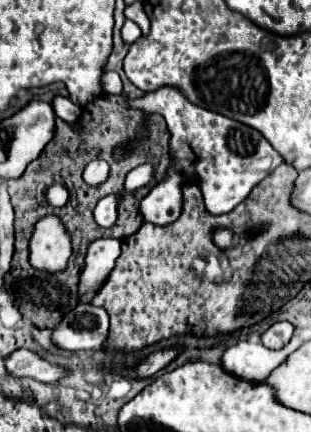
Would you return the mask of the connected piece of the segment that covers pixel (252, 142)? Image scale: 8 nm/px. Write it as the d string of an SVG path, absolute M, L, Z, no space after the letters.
M160 87L158 91L146 93L142 99L132 99L130 107L162 115L170 131L172 167L168 167L164 181L160 181L160 185L154 185L150 193L140 201L138 211L144 223L158 227L174 223L182 213L182 187L184 183L194 181L194 175L198 179L202 195L206 197L206 209L212 215L228 213L282 163L280 153L262 137L260 131L220 113L192 105L178 89Z

